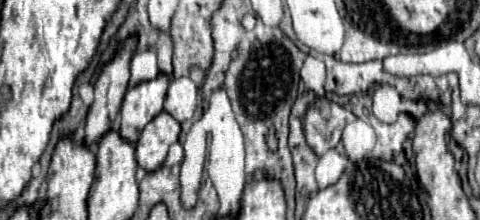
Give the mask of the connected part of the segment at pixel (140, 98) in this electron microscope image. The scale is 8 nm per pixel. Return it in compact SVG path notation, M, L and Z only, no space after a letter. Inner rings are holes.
M160 74L154 80L142 82L126 92L120 110L120 136L126 142L134 144L144 126L162 112L166 90L168 78Z

